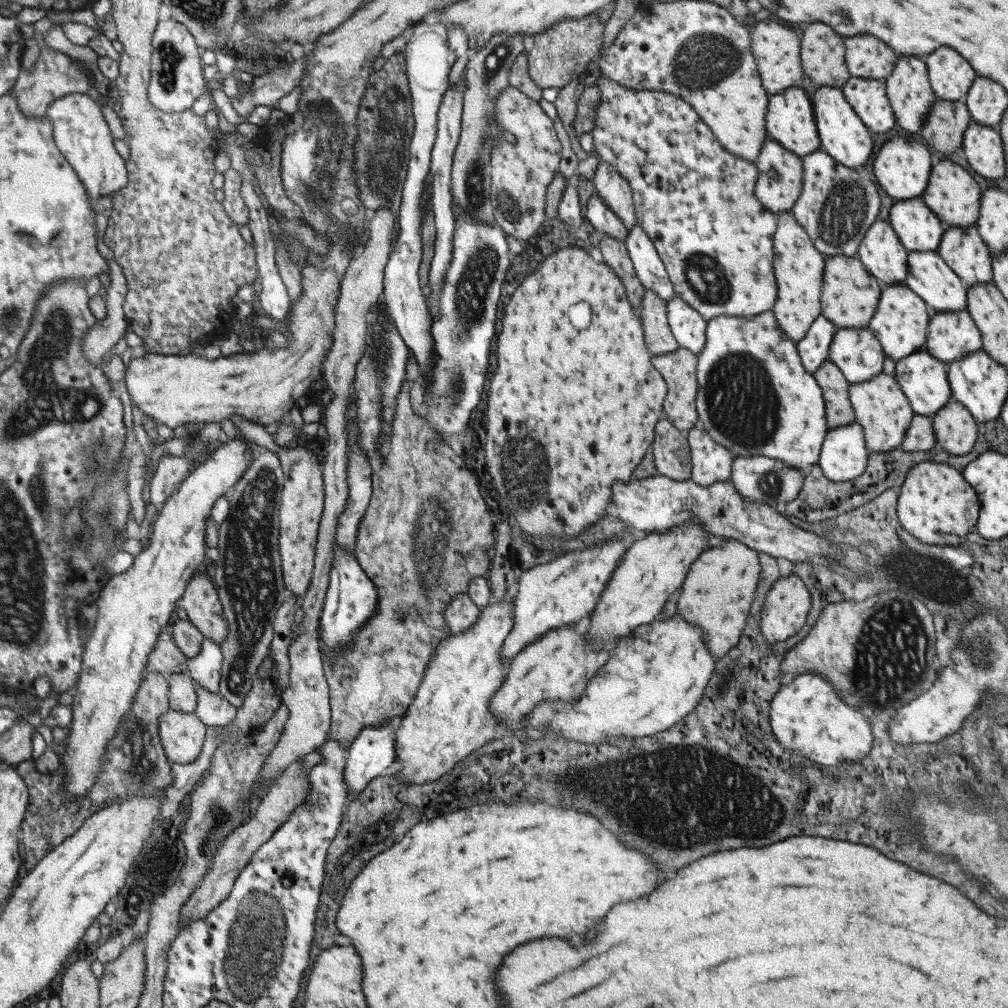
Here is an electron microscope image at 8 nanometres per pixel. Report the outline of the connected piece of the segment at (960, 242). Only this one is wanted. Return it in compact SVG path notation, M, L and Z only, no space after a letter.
M975 226L946 227L937 253L966 286L993 282L992 257Z

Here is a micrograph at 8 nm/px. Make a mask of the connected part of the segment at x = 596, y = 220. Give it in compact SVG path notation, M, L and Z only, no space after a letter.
M600 195L591 196L587 202L586 218L589 220L589 227L595 228L606 235L620 240L626 240L629 230L622 224L622 219L600 199Z

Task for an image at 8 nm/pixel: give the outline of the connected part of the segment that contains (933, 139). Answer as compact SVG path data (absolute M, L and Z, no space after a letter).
M939 99L930 108L930 112L926 117L926 122L922 125L919 136L924 136L926 140L930 140L930 142L926 142L926 145L932 144L934 146L934 153L937 150L940 150L940 153L954 152L956 148L963 146L962 139L964 138L964 131L966 131L972 122L974 121L963 100L947 101Z

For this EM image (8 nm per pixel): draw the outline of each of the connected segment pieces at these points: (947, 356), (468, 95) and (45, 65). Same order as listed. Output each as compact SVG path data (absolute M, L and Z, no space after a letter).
M967 309L937 311L930 319L924 350L943 363L980 351L982 339Z
M502 34L492 35L488 42L472 55L465 68L466 89L463 98L461 116L461 133L453 154L451 168L451 193L454 204L464 208L466 216L474 216L474 220L482 220L484 224L494 224L493 203L491 202L491 166L492 149L500 137L509 136L498 124L496 118L496 101L498 95L509 85L508 71L520 54L526 53L524 35Z
M36 31L34 40L40 48L40 55L30 71L20 69L19 78L11 88L12 96L16 98L18 106L26 116L45 116L47 108L62 96L74 93L86 93L92 80L88 75L84 64L74 58L50 48L40 31Z

